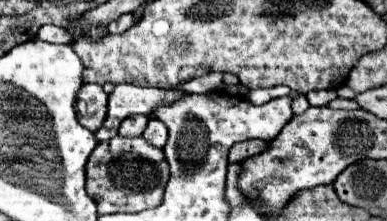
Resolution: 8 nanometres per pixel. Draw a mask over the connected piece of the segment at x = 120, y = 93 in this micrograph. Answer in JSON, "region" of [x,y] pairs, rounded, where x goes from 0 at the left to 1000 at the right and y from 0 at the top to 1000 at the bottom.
{"region":[[[307,380],[279,430],[276,534],[266,570],[245,597],[256,643],[302,615],[307,561],[344,516],[385,525],[401,489],[432,480],[457,443],[478,434],[468,407],[411,407],[411,398],[364,398],[344,380]]]}

